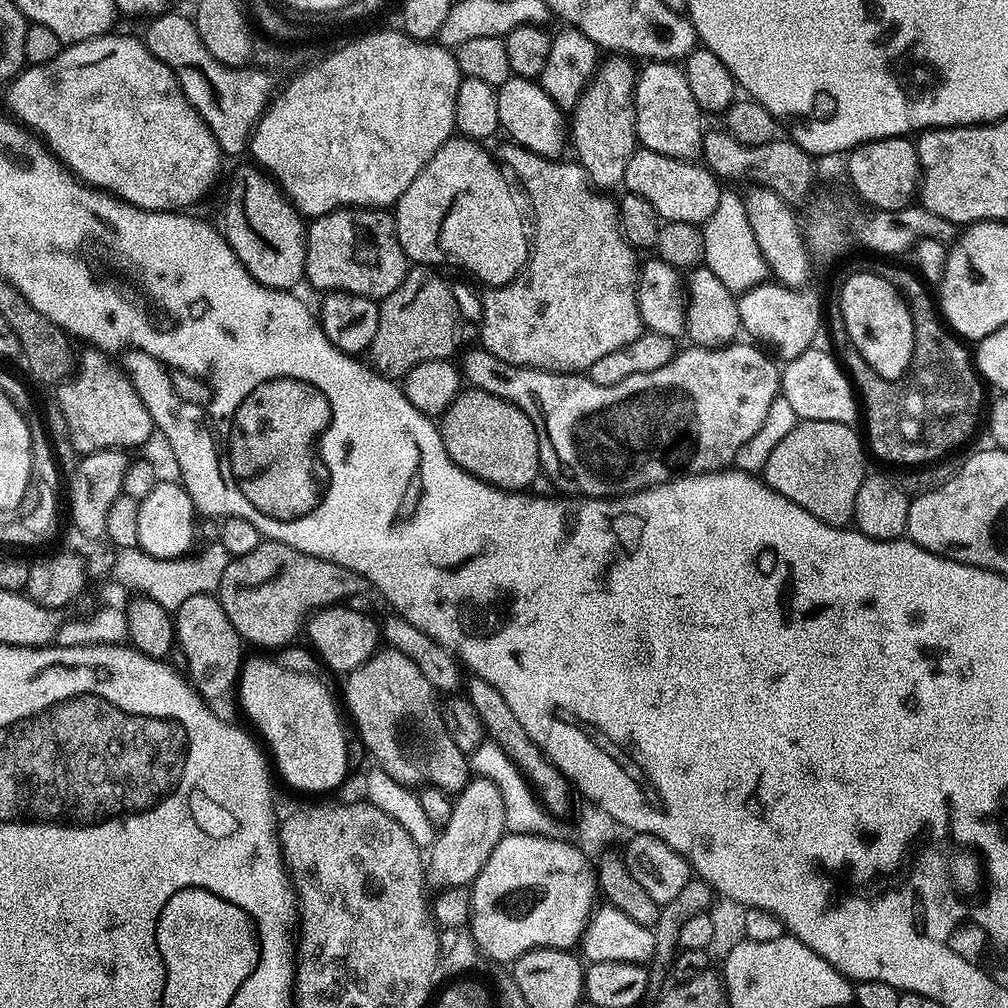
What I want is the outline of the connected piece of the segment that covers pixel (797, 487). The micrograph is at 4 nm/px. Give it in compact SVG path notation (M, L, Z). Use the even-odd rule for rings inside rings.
M800 420L766 459L764 483L822 522L836 528L851 525L858 486L862 486L866 475L866 444L855 430L853 425L842 422Z

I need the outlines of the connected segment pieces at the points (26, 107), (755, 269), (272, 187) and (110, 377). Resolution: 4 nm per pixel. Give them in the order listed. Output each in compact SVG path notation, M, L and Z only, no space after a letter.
M116 35L95 36L77 44L61 47L60 53L52 61L25 67L20 75L7 85L6 91L8 91L9 104L7 107L11 109L18 120L32 128L42 140L46 141L48 147L52 149L53 155L59 157L85 183L110 192L114 196L119 196L121 200L128 204L146 210L175 212L177 210L191 209L188 208L191 204L198 203L211 190L212 183L215 182L216 175L220 172L222 153L218 142L211 130L206 126L206 122L198 114L198 110L194 110L194 106L188 101L184 91L180 89L180 83L176 81L176 76L162 61L154 58L154 54L150 54L150 50L144 44L143 39L136 37L135 40L132 36Z
M728 190L721 191L718 198L718 207L714 214L702 226L706 254L704 264L714 274L718 274L718 282L729 288L733 294L743 294L761 287L764 279L769 279L770 271L767 262L759 249L758 241L747 221L747 212L744 209L743 199Z
M248 164L242 165L228 184L222 235L234 254L238 254L244 268L250 270L252 277L262 286L281 290L295 289L295 284L305 279L305 217L297 212L273 177L263 168Z
M84 351L88 352L78 356L78 373L55 389L56 404L68 427L69 442L80 454L105 452L108 448L129 450L146 443L152 432L154 436L154 425L127 372L104 352Z

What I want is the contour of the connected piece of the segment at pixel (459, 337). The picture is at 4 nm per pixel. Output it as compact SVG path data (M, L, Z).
M432 266L409 267L406 278L402 278L402 286L398 286L398 290L379 301L378 330L374 333L374 342L370 349L370 364L380 375L403 378L410 369L418 366L418 362L447 360L455 357L465 347L464 339L467 338L468 332L464 329L464 316L460 313L460 304L456 301L451 286L436 272L439 271Z

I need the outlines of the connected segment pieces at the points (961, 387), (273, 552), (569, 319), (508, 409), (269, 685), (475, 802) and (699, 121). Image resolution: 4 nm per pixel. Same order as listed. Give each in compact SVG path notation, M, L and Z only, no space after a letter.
M872 258L866 264L866 270L870 274L878 274L886 278L904 296L908 309L914 322L914 354L912 365L904 373L900 380L887 380L882 378L872 369L858 354L854 347L847 347L838 352L838 360L846 369L855 391L858 393L859 403L862 405L863 431L866 433L866 444L880 460L889 460L892 464L904 464L900 466L923 466L933 463L949 454L960 450L960 447L972 436L976 423L981 423L984 404L984 388L982 377L976 371L973 357L964 347L965 341L955 335L947 323L942 319L938 311L937 301L928 291L929 285L911 267L899 268L896 262L889 262L884 258Z
M265 539L250 554L229 559L218 589L226 618L238 630L241 641L272 650L301 635L306 621L323 608L343 605L366 588L358 574L329 560L294 550L294 546Z
M504 142L500 149L495 149L494 156L513 177L520 179L536 215L536 236L534 232L524 271L509 284L492 286L485 291L488 293L484 296L484 313L480 316L479 343L494 354L494 358L523 368L587 373L598 358L613 350L622 350L622 346L630 346L630 342L646 331L636 297L641 261L636 260L637 249L628 243L620 228L617 201L597 190L578 162L567 164L564 158L547 160L515 142Z
M465 387L450 402L444 415L439 417L438 427L442 442L446 446L446 454L450 454L452 461L462 470L486 481L487 484L492 484L495 488L507 488L509 492L531 489L536 476L542 472L534 422L530 422L530 418L521 408L486 390Z
M256 654L243 661L238 693L240 704L252 724L260 728L267 751L272 751L274 768L292 788L300 792L328 792L339 788L350 769L346 758L349 737L344 737L344 724L336 709L332 692L312 672L291 668L271 660L271 655Z
M475 777L453 801L451 817L429 849L425 863L425 885L434 892L471 885L494 846L506 834L505 803L501 791L488 779Z
M648 62L643 67L636 78L637 141L658 154L695 161L704 151L705 117L690 94L683 67L672 62Z

